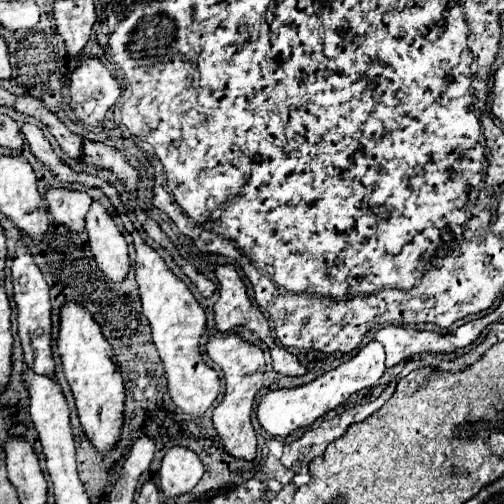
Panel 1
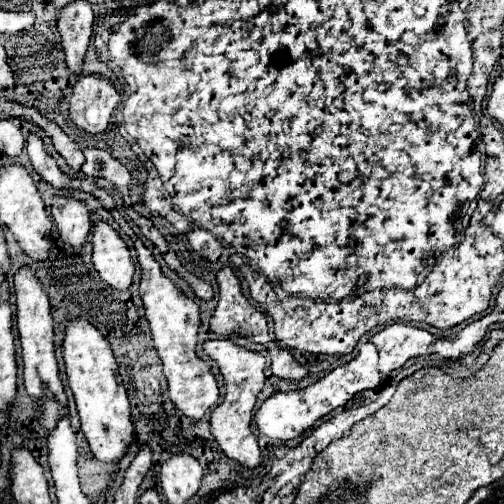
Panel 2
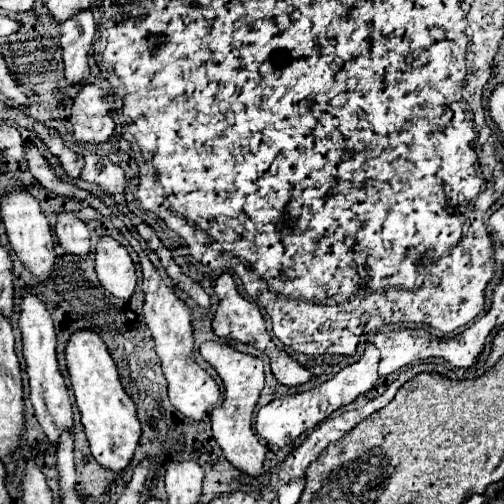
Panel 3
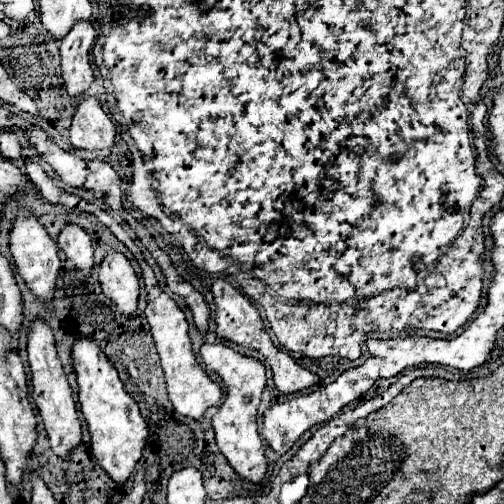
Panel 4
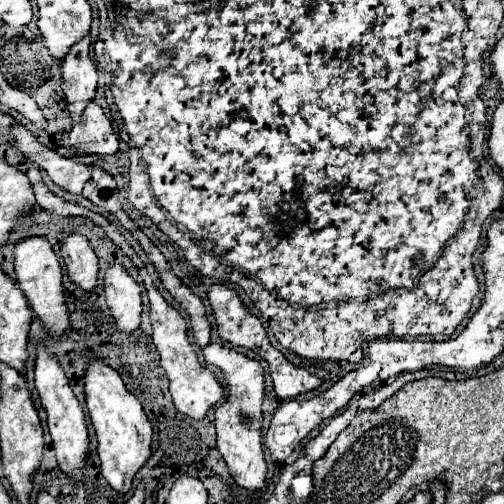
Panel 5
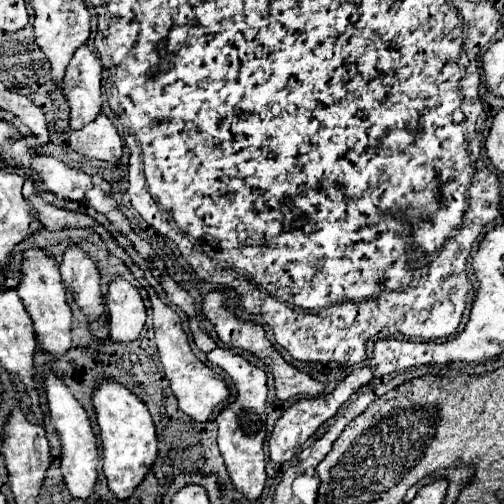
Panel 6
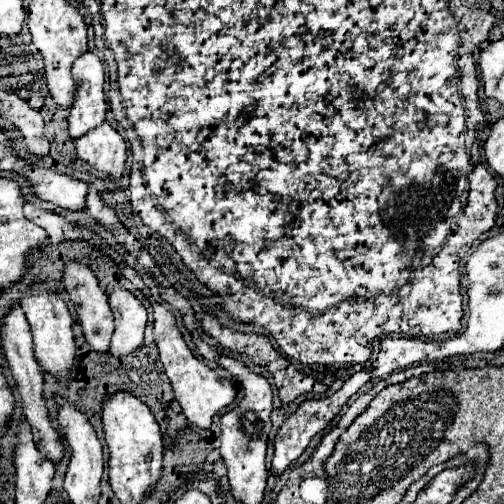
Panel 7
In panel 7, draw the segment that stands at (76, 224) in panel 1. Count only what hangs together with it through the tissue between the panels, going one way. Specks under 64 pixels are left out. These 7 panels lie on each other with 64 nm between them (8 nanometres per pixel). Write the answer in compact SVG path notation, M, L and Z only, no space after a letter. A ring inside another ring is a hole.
M70 260L64 268L62 282L66 284L66 292L70 294L70 300L76 306L76 312L78 312L78 318L82 324L82 332L84 332L84 338L88 340L90 348L96 352L106 352L110 346L112 332L114 332L114 318L112 318L112 310L108 306L108 296L102 292L94 270L80 264L78 260Z

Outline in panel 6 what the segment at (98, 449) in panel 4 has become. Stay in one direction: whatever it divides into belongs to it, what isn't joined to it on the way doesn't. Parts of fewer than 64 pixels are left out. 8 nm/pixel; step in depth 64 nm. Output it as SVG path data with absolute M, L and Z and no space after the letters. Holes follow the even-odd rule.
M114 378L96 380L96 388L92 394L92 406L96 412L96 422L100 428L102 440L102 470L108 480L108 488L120 498L126 500L134 488L142 482L148 468L158 456L156 446L156 428L148 408L138 400L128 388L124 388Z

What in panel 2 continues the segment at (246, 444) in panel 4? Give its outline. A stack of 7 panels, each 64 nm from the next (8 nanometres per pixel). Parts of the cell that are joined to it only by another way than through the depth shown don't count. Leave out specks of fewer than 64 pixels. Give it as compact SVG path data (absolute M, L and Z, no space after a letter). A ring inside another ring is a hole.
M218 338L218 340L206 340L204 342L204 352L218 362L218 368L224 376L224 386L226 386L226 394L224 394L224 402L212 412L210 416L210 424L212 424L212 434L218 440L220 448L224 450L224 454L232 460L238 460L240 464L254 468L260 464L260 448L258 448L258 440L252 434L250 428L250 420L252 420L252 408L256 404L256 396L264 386L264 356L260 352L252 352L246 350L244 346L234 344L228 338Z

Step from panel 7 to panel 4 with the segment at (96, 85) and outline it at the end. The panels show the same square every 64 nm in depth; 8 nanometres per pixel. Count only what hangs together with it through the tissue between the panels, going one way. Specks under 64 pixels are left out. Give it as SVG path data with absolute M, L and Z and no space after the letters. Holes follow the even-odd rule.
M80 20L70 28L64 40L60 40L62 42L60 44L62 78L72 98L78 94L84 94L94 80L94 74L90 68L90 56L88 56L94 44L94 38L96 38L96 30L92 22Z

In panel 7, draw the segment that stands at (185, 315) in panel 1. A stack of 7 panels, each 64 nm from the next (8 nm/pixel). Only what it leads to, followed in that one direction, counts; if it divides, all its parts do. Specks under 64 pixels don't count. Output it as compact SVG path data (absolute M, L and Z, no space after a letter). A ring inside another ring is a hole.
M154 304L154 338L156 338L156 346L160 350L160 360L164 364L166 376L170 378L174 396L176 396L178 404L182 406L184 416L192 424L208 428L212 424L212 416L234 400L234 396L236 396L234 386L228 380L220 378L212 368L208 368L204 362L200 362L192 354L182 332L176 326L174 314L170 314L162 304Z

